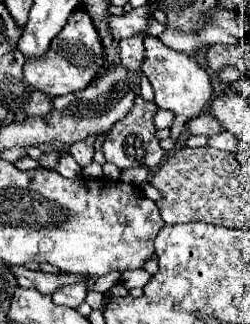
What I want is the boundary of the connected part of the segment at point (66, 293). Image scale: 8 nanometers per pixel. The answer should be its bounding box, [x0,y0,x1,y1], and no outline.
[52,283,86,307]

